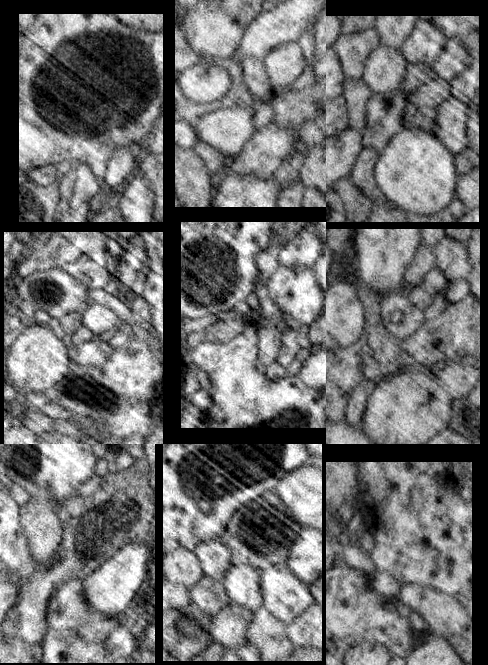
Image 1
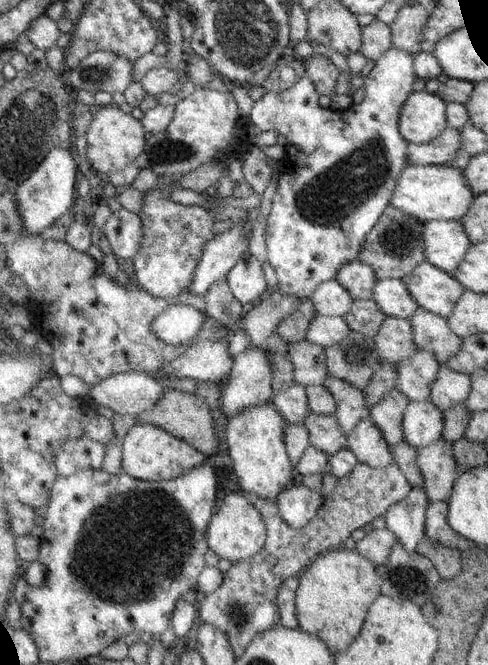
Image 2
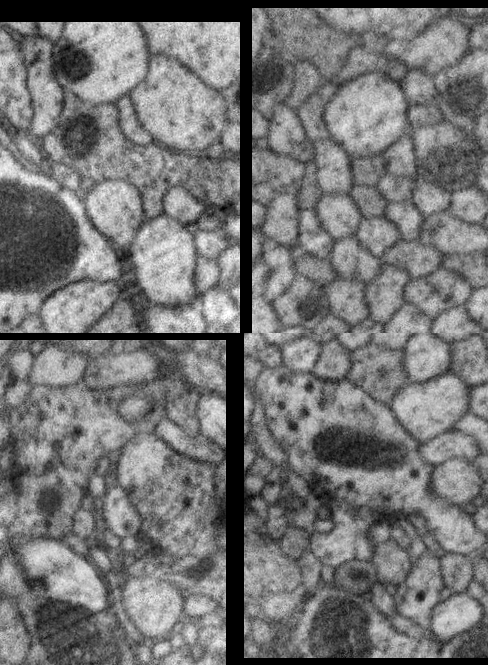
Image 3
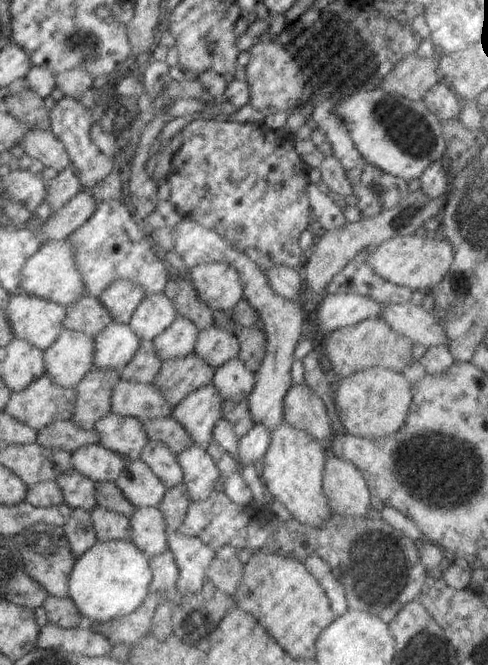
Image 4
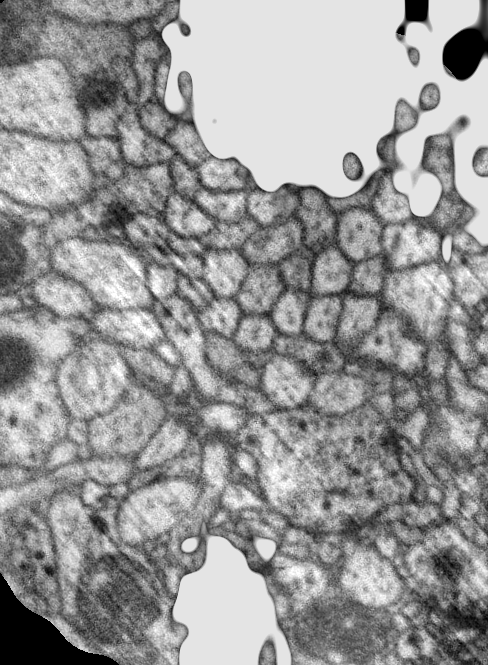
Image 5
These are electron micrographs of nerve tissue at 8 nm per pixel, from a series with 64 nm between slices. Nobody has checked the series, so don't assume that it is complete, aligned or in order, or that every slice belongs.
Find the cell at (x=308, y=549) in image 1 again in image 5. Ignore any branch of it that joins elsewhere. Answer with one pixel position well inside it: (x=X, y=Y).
(x=409, y=244)

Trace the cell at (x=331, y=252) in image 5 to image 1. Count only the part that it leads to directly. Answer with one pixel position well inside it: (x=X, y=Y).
(x=242, y=585)

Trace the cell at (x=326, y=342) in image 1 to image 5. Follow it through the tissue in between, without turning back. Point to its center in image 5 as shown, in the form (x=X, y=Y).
(x=60, y=295)

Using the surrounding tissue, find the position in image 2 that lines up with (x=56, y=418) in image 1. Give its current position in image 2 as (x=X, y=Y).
(x=156, y=191)

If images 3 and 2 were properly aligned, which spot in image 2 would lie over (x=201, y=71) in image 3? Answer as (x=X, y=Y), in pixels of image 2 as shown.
(x=369, y=619)

